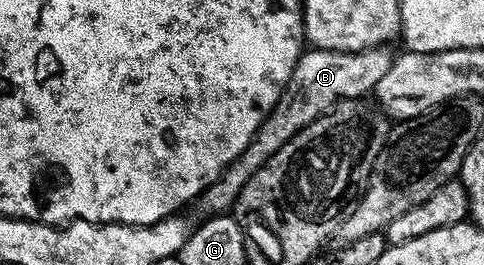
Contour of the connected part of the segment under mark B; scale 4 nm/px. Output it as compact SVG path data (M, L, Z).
M390 46L370 47L364 51L320 51L318 49L304 50L299 56L297 65L277 101L277 105L269 113L255 140L241 152L226 171L220 175L216 183L212 183L197 200L200 216L207 217L212 213L227 213L240 202L245 185L249 185L249 177L281 149L301 129L305 129L315 119L327 114L335 104L345 99L363 99L375 90L377 81L389 73L393 60Z

